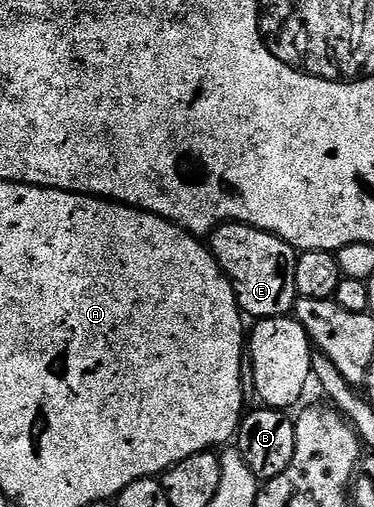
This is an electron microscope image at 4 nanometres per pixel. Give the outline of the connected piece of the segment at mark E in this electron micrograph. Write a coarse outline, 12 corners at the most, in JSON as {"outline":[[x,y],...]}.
{"outline":[[226,223],[207,245],[246,318],[287,317],[299,253]]}

